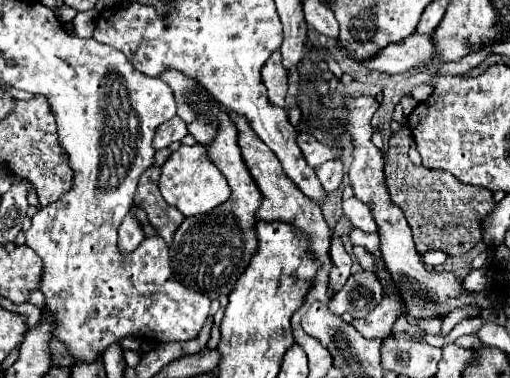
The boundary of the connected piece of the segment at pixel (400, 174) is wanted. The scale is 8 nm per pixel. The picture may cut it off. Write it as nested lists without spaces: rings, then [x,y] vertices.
[[[402,126],[390,136],[388,152],[384,152],[384,182],[392,204],[396,204],[414,234],[418,254],[428,250],[444,250],[448,256],[462,256],[482,240],[482,220],[494,210],[492,192],[486,188],[462,184],[450,172],[414,166],[408,158],[412,132]]]

